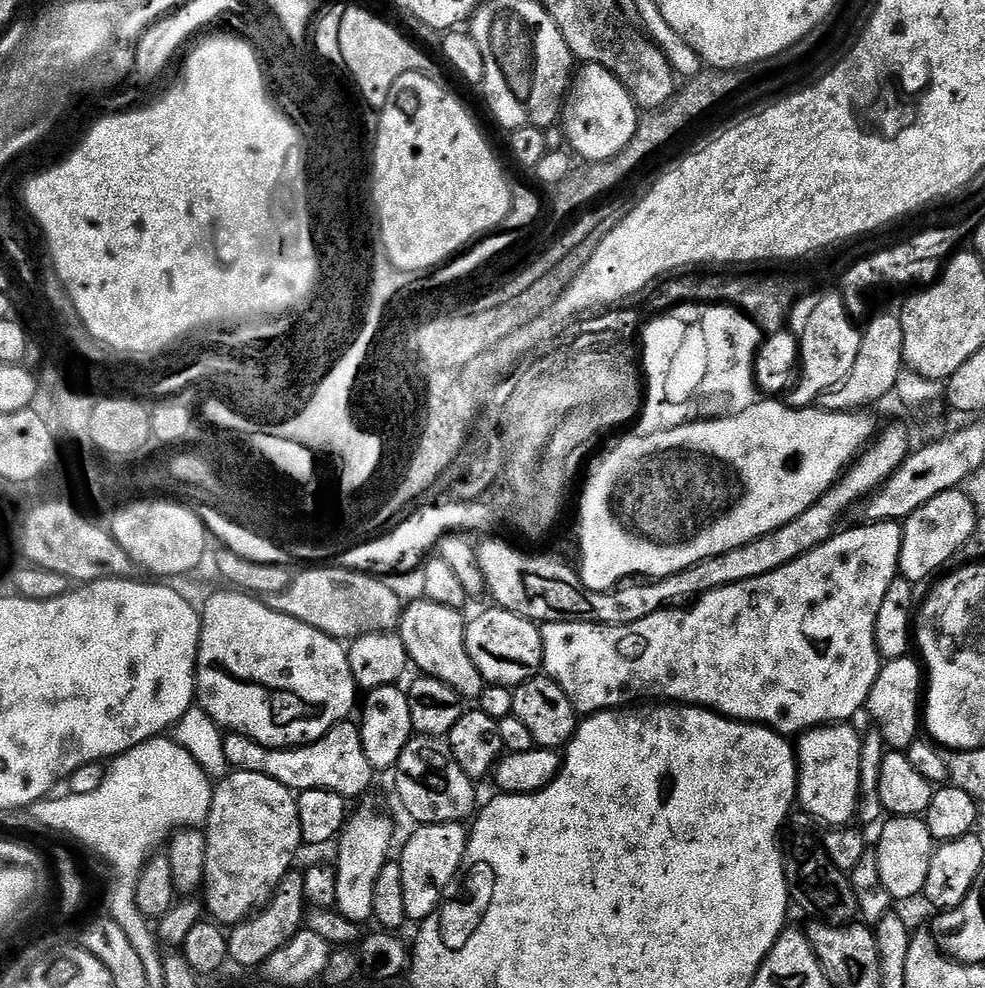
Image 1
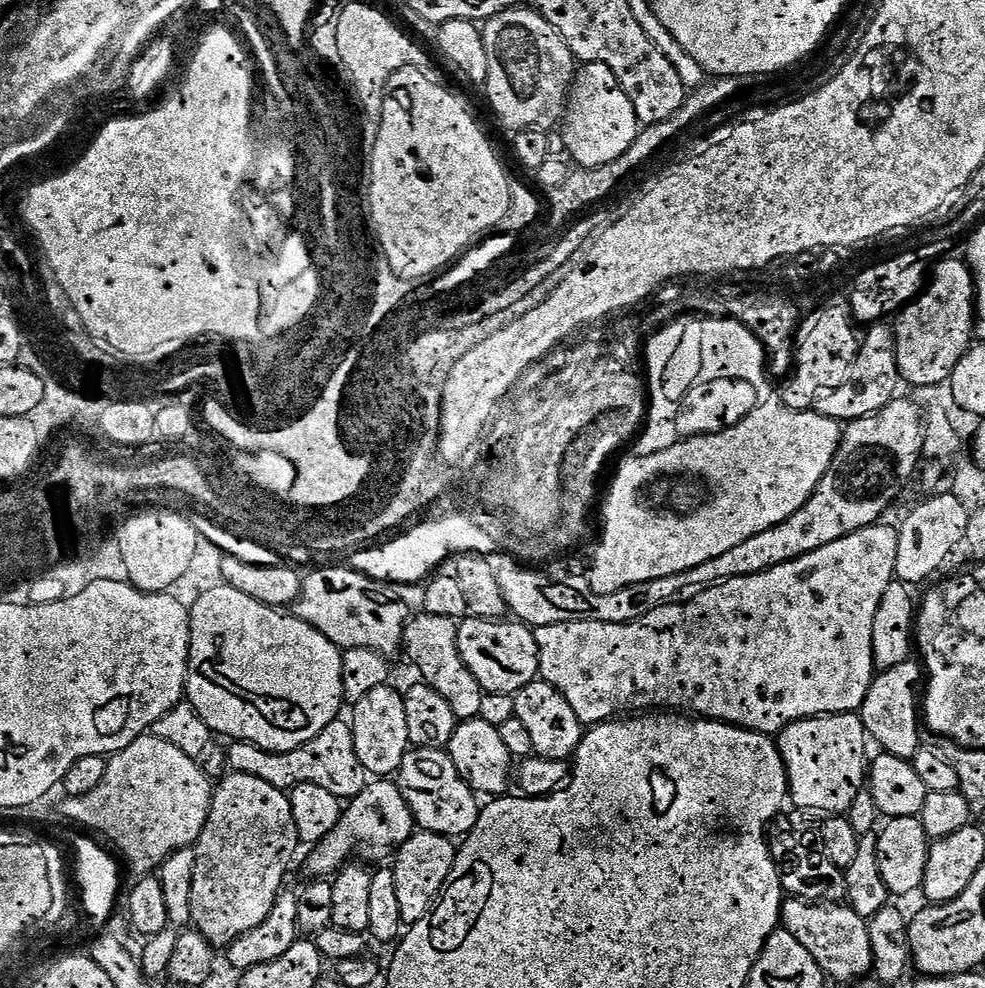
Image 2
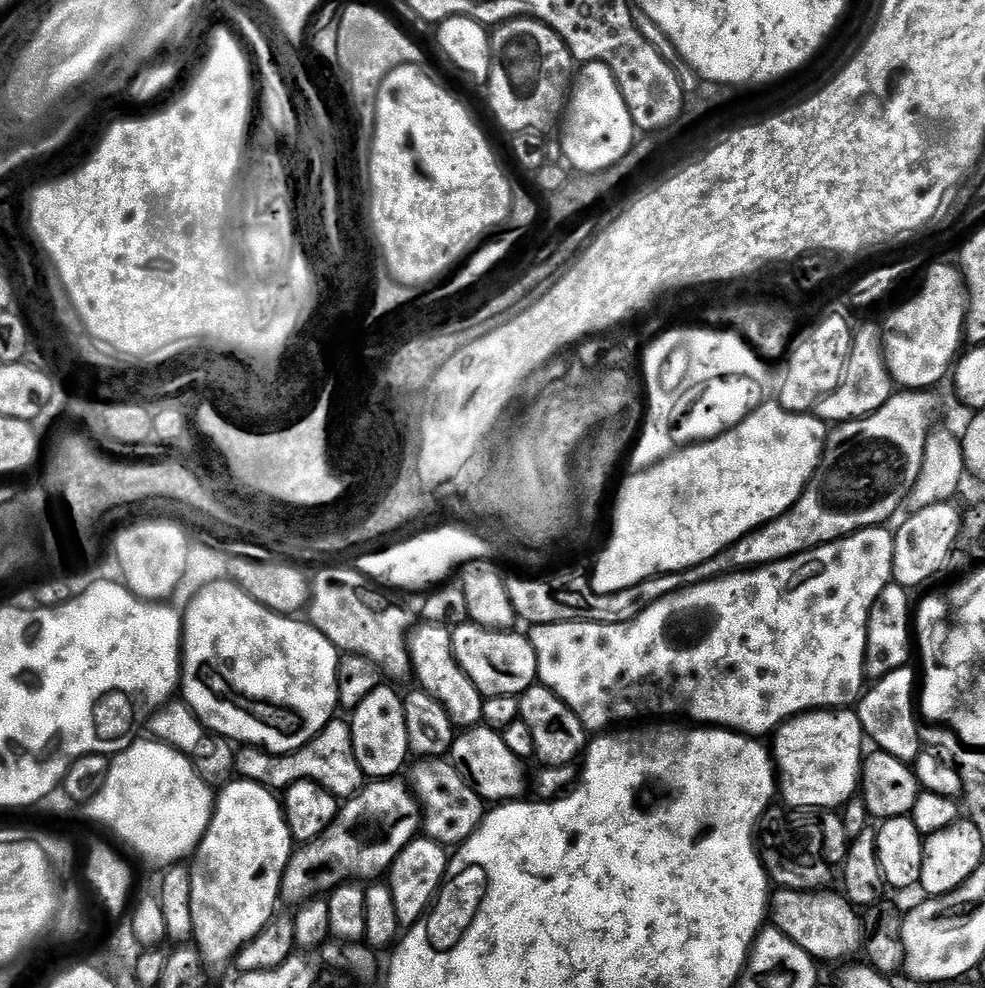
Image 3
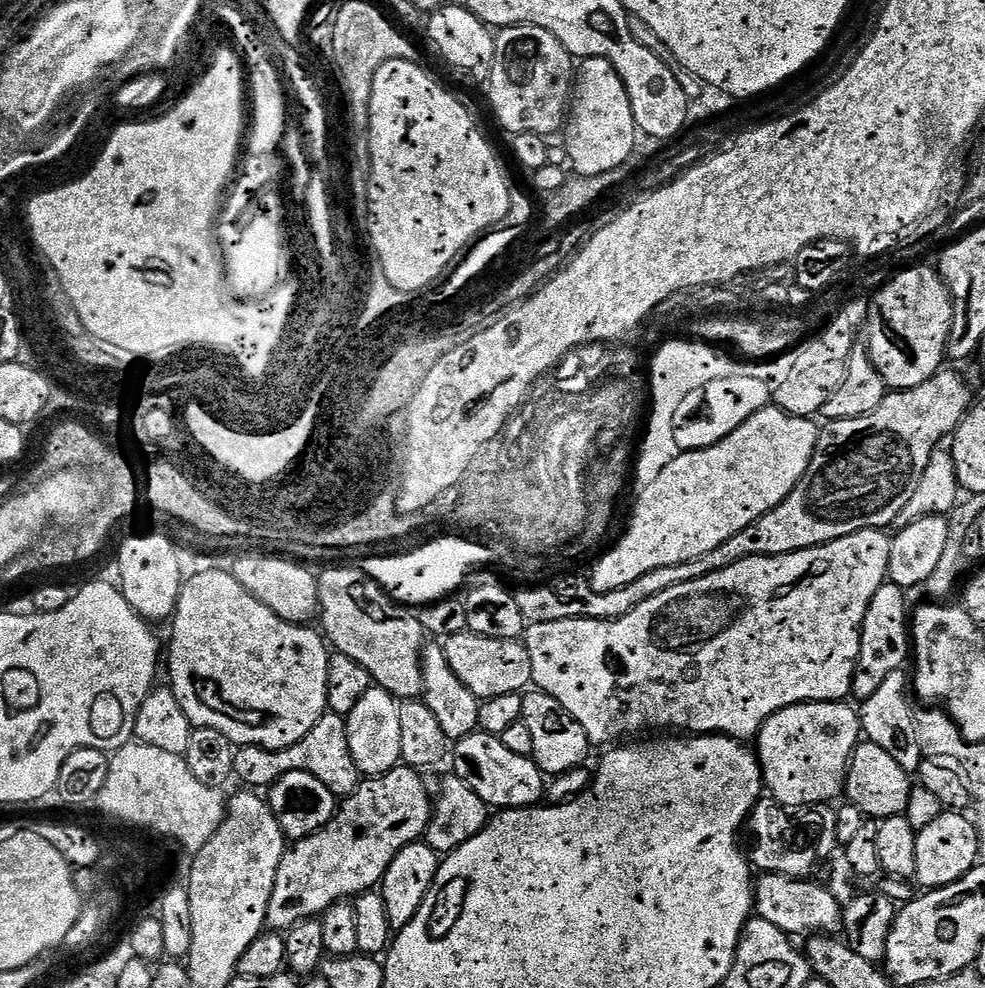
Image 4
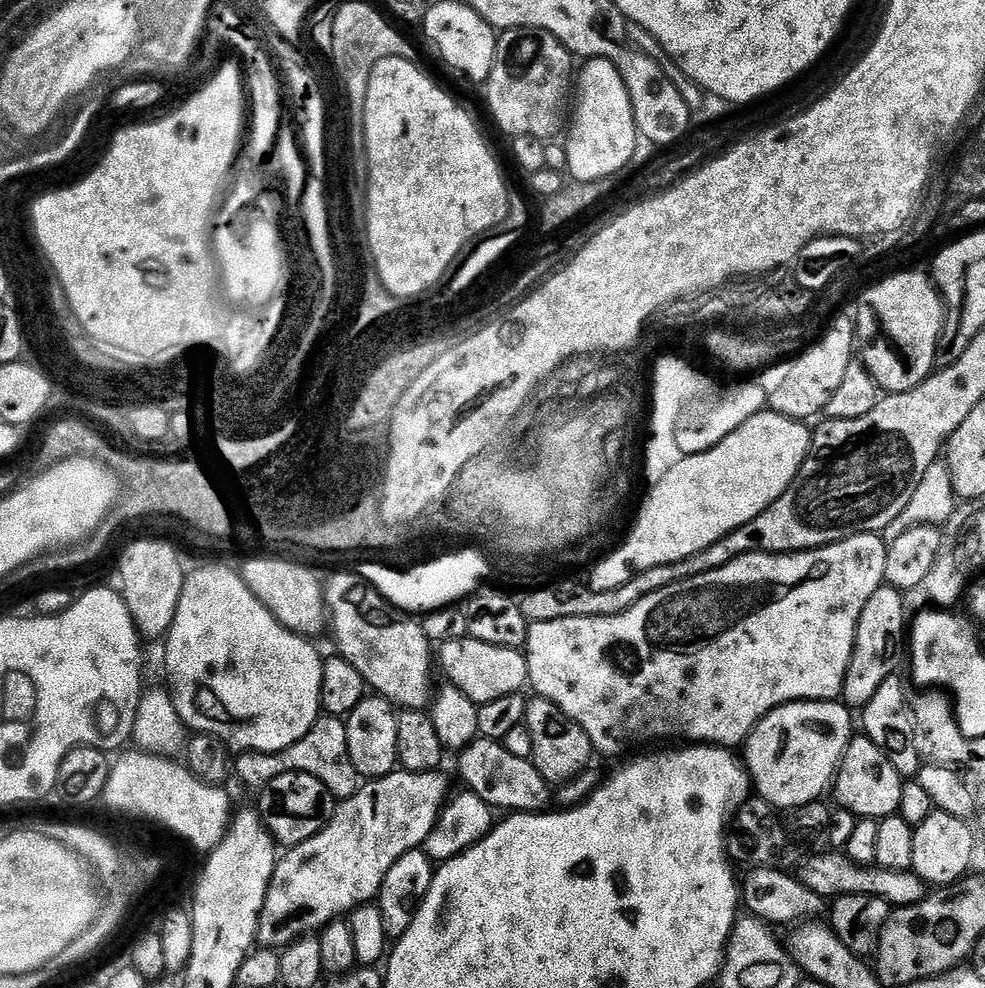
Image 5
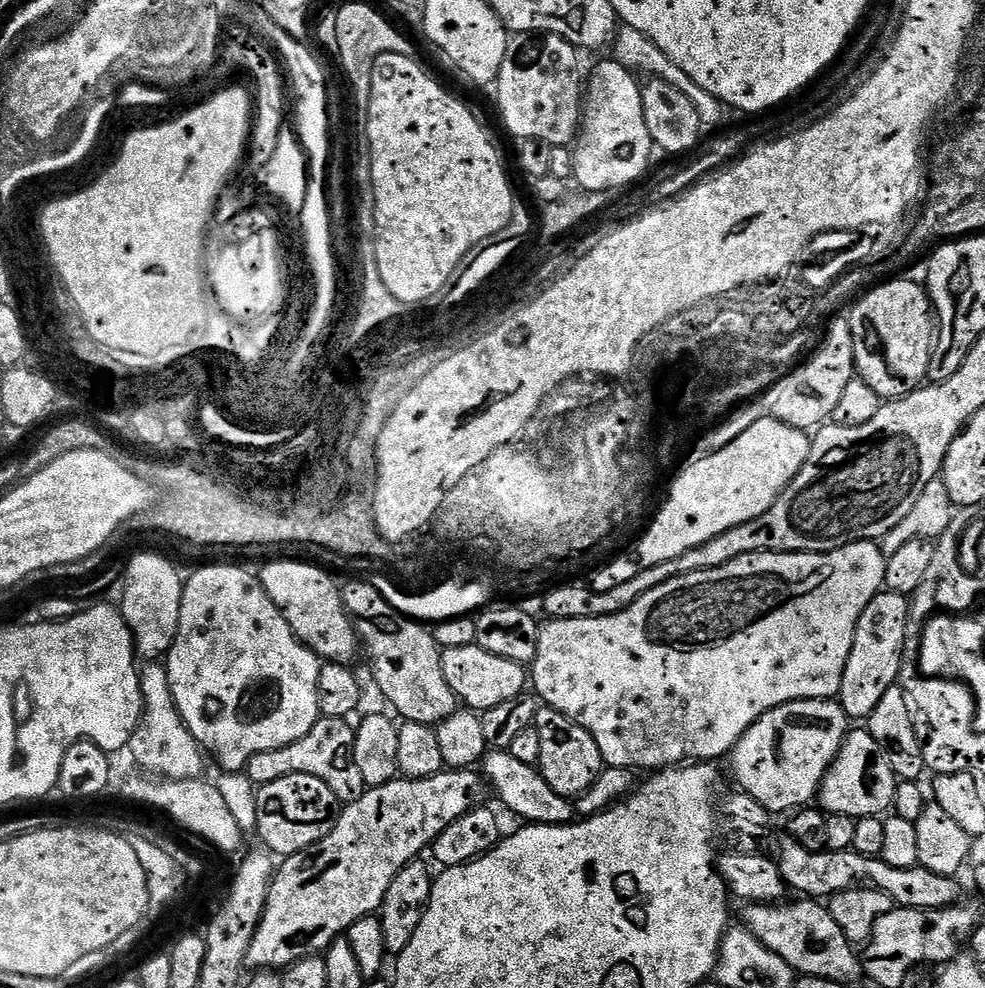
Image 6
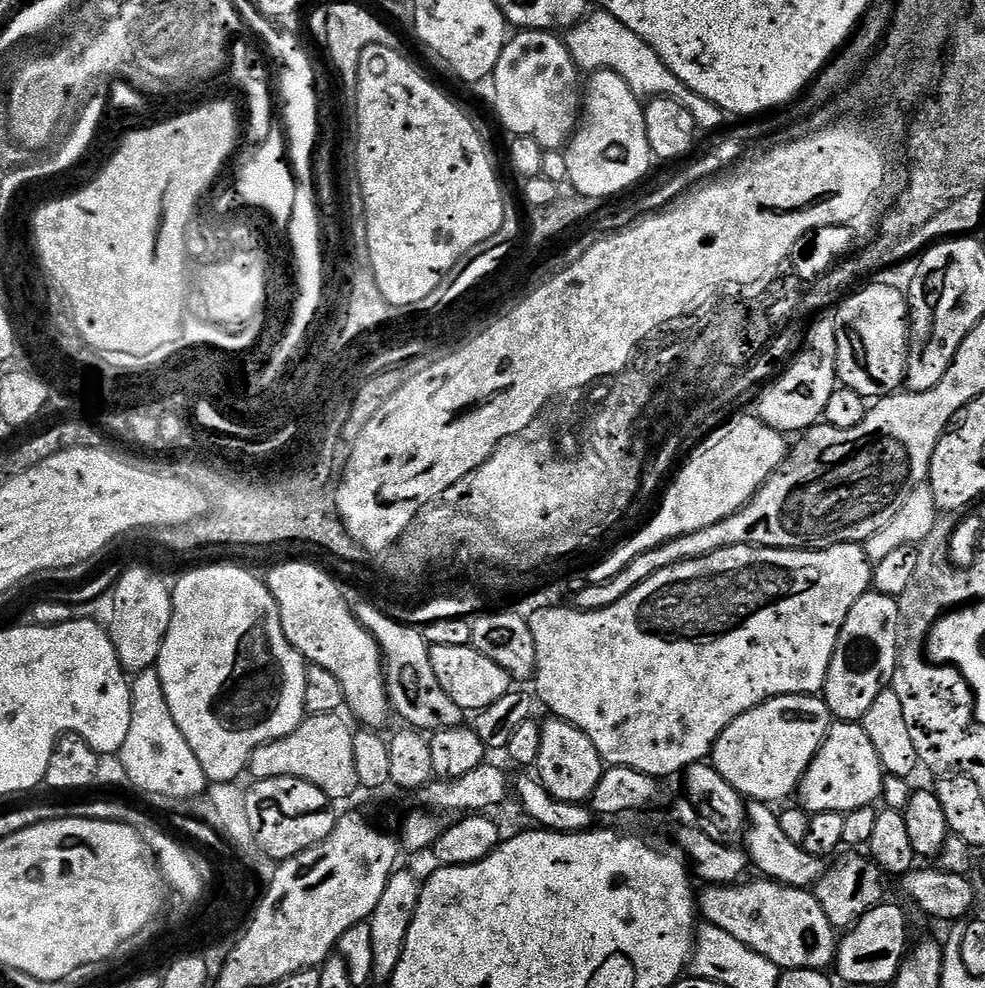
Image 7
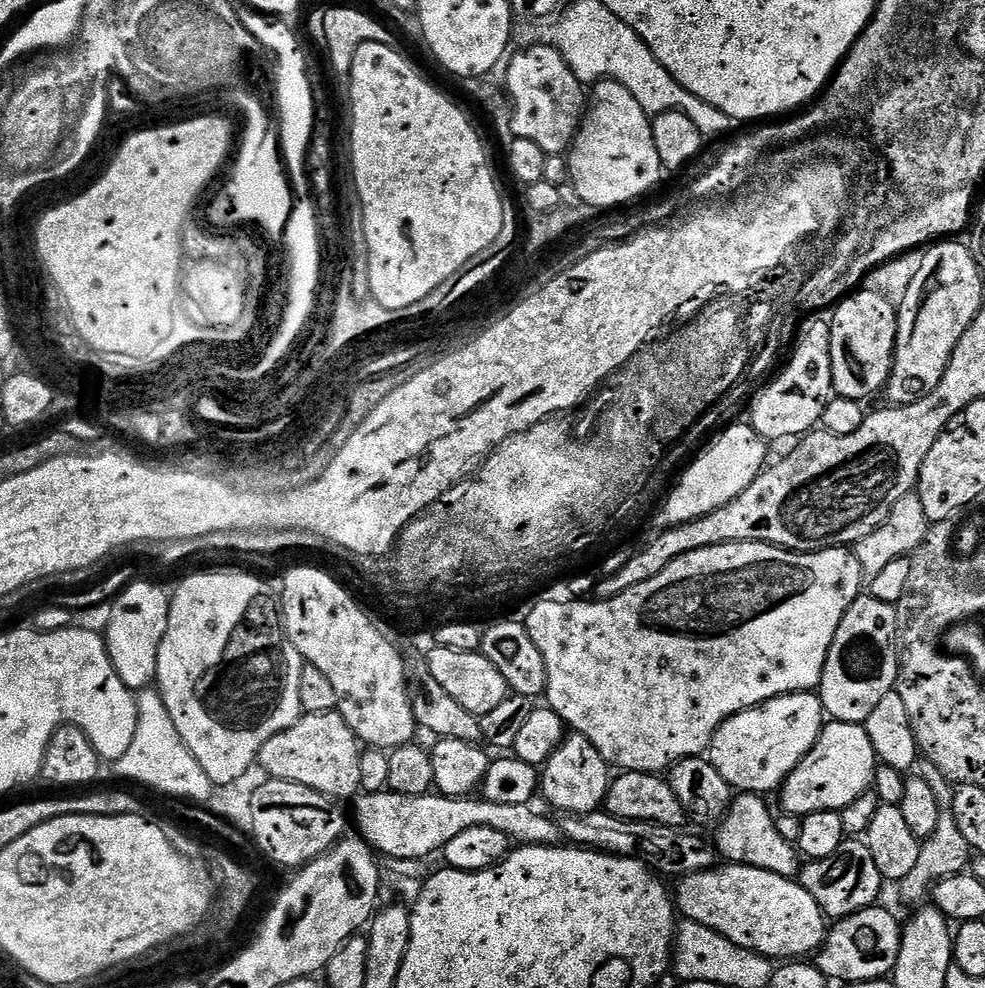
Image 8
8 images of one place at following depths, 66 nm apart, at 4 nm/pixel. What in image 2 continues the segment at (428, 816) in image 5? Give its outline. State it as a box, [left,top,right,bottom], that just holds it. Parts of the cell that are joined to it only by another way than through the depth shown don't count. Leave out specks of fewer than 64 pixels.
[308,778,417,878]

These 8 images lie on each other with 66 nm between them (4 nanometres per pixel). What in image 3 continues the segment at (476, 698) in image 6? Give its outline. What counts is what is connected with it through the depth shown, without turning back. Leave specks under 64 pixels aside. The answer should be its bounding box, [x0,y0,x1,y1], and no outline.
[451,622,538,698]

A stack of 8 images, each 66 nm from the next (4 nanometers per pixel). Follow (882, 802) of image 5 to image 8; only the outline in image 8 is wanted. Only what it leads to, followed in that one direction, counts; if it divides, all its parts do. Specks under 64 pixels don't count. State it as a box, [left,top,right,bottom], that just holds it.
[778,720,878,818]

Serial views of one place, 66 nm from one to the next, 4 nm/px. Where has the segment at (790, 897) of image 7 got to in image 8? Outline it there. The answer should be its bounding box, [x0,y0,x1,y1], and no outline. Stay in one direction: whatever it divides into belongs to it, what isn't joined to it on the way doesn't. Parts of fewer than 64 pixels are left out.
[674,863,829,962]

